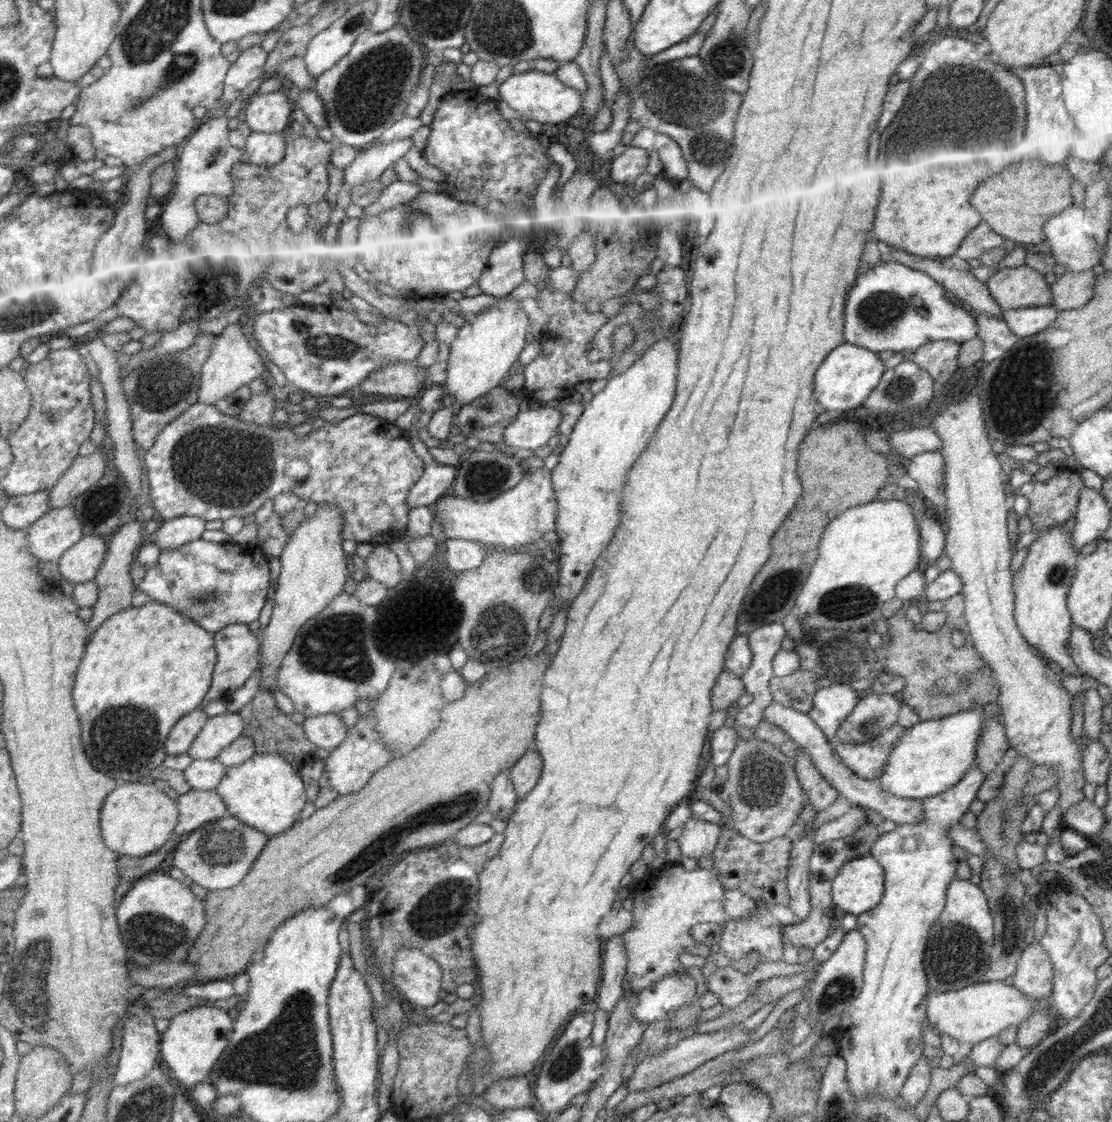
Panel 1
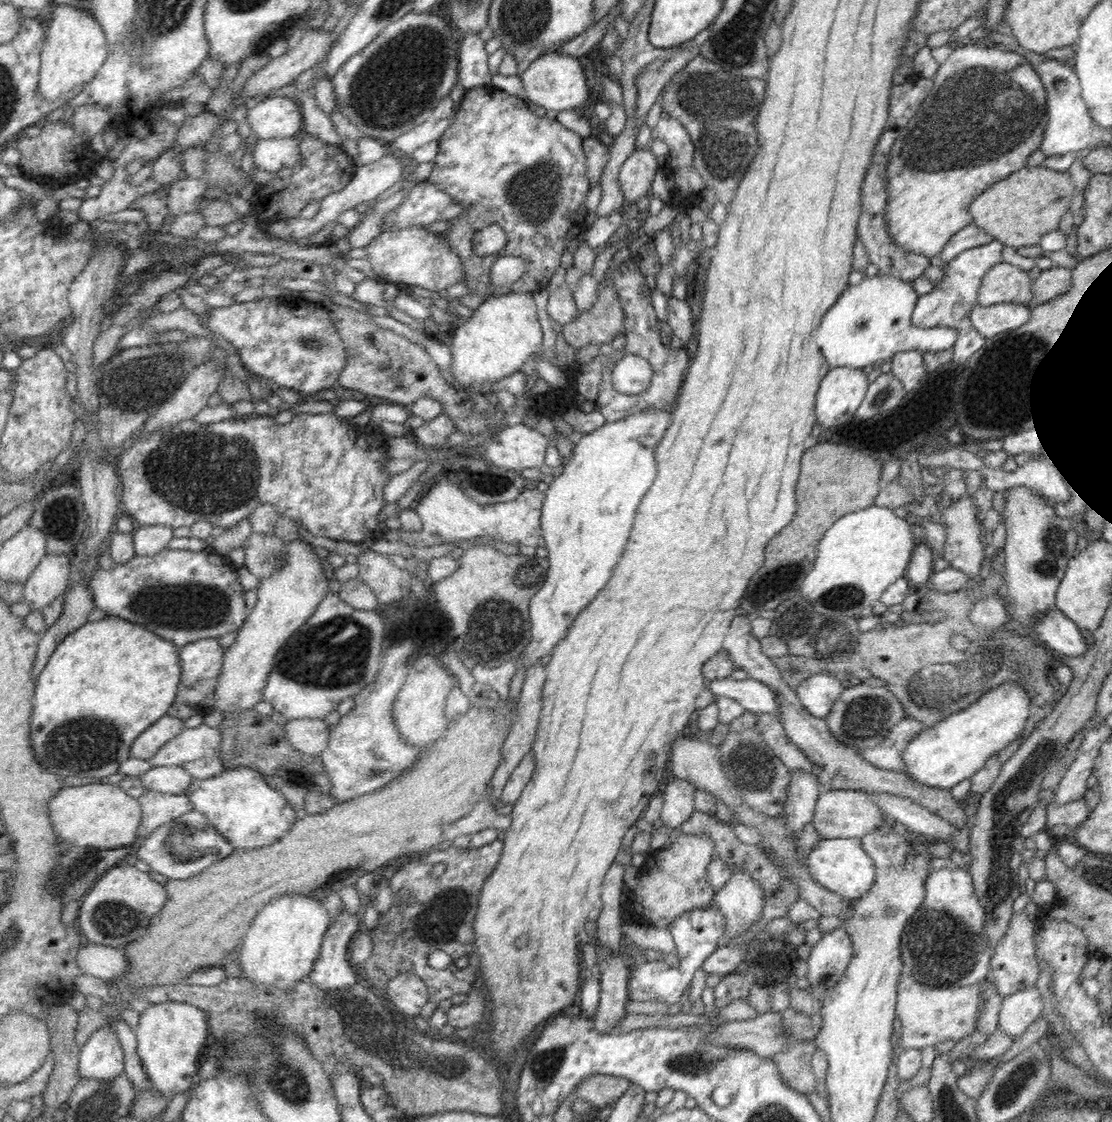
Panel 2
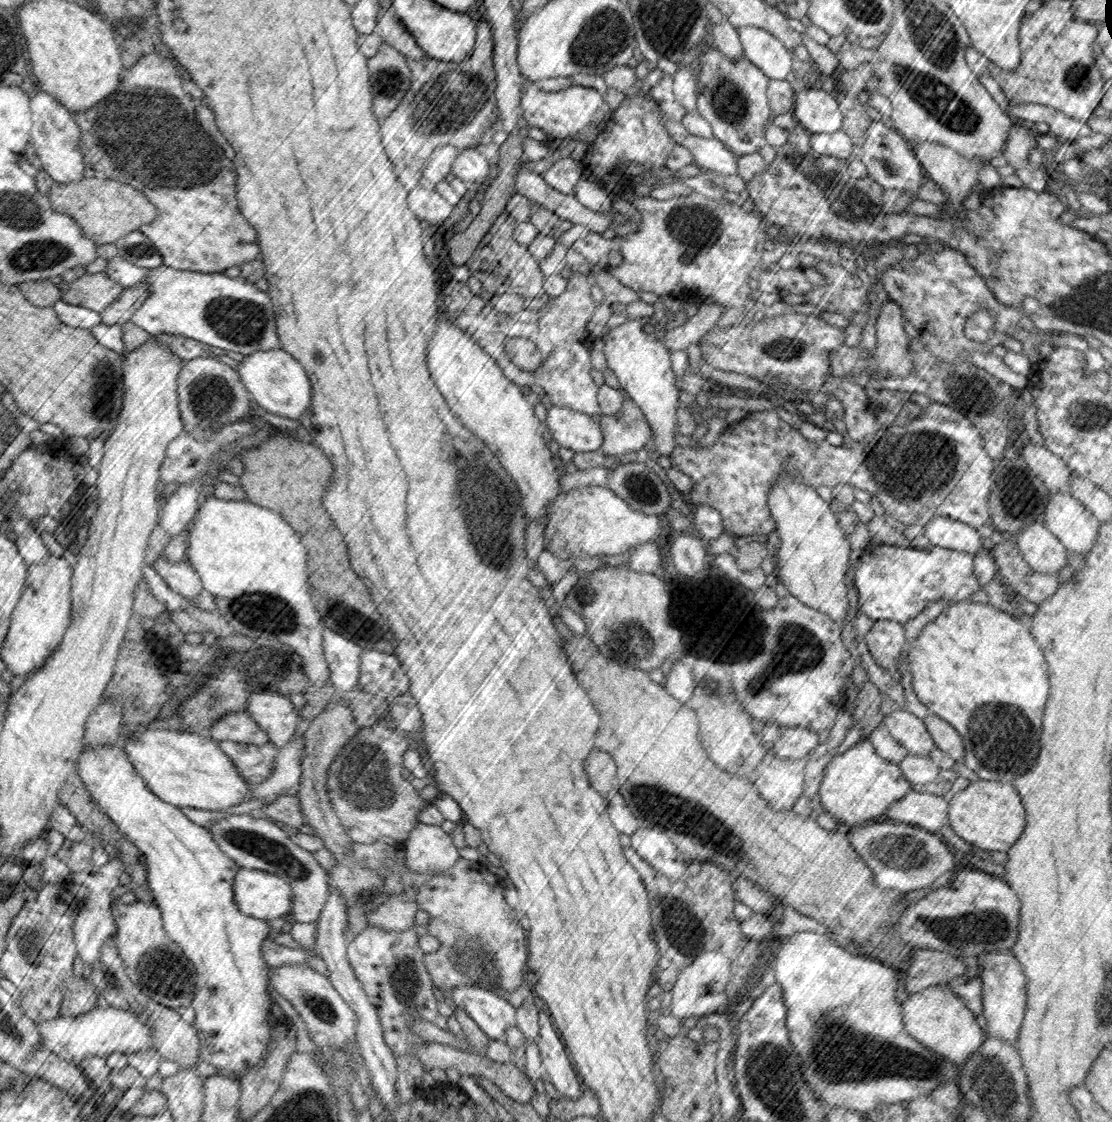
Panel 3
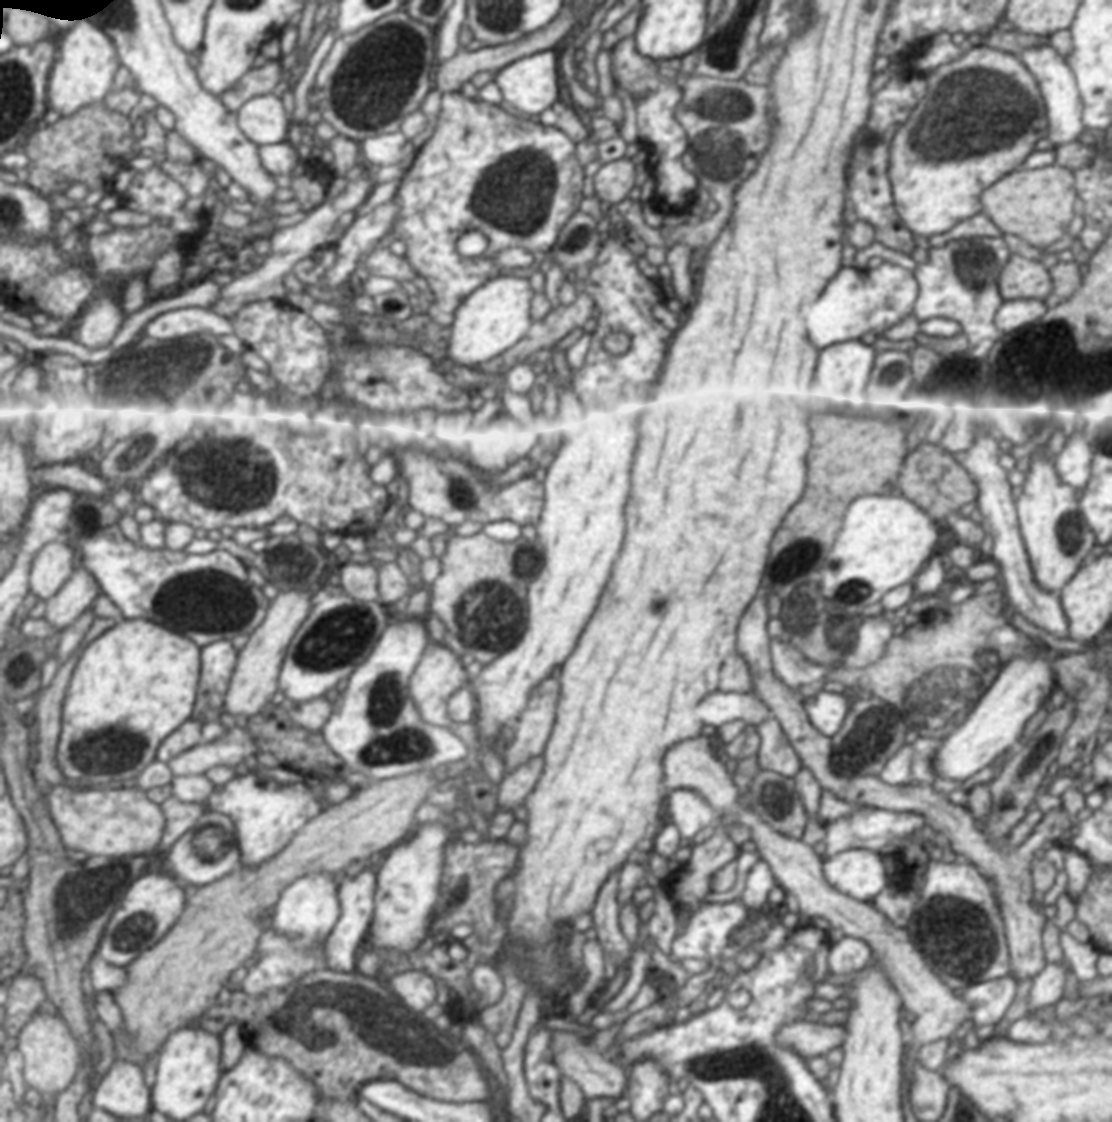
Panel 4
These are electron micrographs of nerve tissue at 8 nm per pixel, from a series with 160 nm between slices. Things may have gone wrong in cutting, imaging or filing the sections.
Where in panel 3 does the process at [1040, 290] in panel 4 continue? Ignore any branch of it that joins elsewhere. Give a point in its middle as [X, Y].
[95, 292]

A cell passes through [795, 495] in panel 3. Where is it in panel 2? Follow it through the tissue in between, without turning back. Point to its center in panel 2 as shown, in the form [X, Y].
[286, 602]

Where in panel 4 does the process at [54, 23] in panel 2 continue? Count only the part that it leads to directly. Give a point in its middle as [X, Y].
[85, 72]

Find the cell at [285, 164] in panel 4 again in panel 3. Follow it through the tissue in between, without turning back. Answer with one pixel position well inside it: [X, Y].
[836, 145]

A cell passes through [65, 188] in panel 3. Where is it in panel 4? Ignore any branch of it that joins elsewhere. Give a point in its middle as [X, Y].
[1037, 205]

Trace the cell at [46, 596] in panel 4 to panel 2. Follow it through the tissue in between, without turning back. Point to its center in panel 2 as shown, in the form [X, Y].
[22, 554]

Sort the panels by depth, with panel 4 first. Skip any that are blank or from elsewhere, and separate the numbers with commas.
4, 2, 1, 3

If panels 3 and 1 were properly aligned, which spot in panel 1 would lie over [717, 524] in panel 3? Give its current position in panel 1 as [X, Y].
[409, 526]

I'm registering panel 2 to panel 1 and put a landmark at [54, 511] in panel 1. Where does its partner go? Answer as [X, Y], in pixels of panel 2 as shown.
[23, 515]

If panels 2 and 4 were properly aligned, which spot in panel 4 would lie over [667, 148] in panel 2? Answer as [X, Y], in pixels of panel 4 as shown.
[656, 149]

